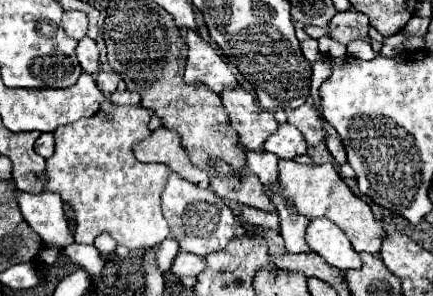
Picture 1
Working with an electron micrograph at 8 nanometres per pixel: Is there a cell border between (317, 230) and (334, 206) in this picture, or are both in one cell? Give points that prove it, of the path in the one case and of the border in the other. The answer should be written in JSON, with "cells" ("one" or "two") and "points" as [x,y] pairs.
{"cells":"two","points":[[310,219],[325,217],[331,220],[331,222],[334,222],[347,235],[347,238],[349,238],[349,240],[351,241],[353,248],[359,253]]}

